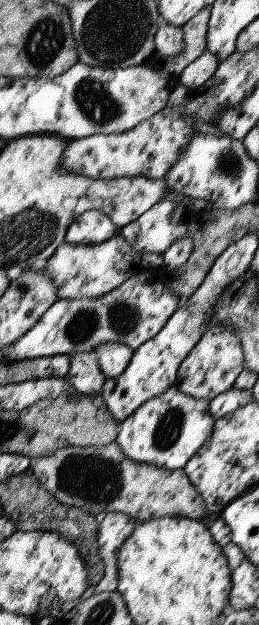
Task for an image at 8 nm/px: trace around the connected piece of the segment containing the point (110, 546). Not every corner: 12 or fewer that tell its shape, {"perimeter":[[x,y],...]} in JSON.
{"perimeter":[[126,513],[100,518],[104,577],[95,593],[118,587],[118,549],[137,522]]}

